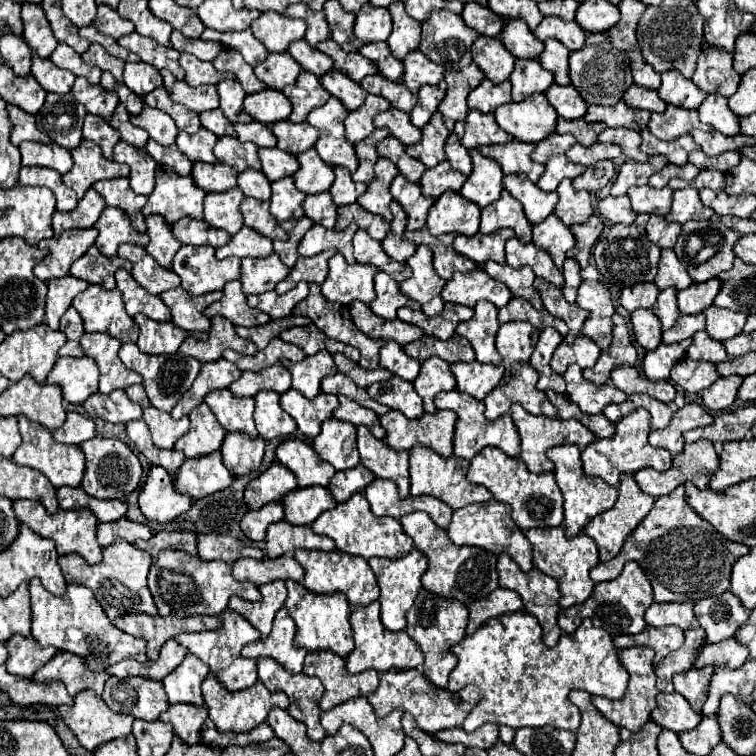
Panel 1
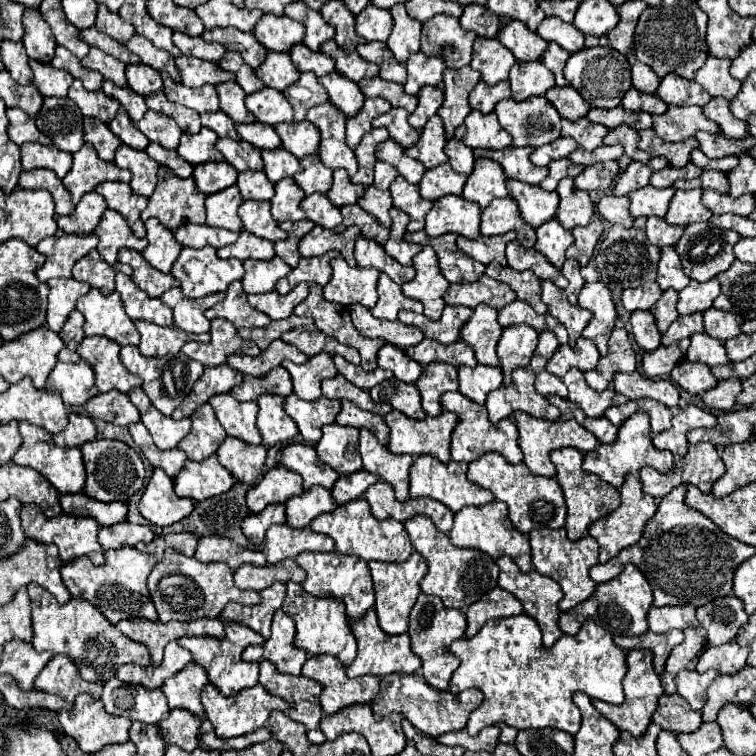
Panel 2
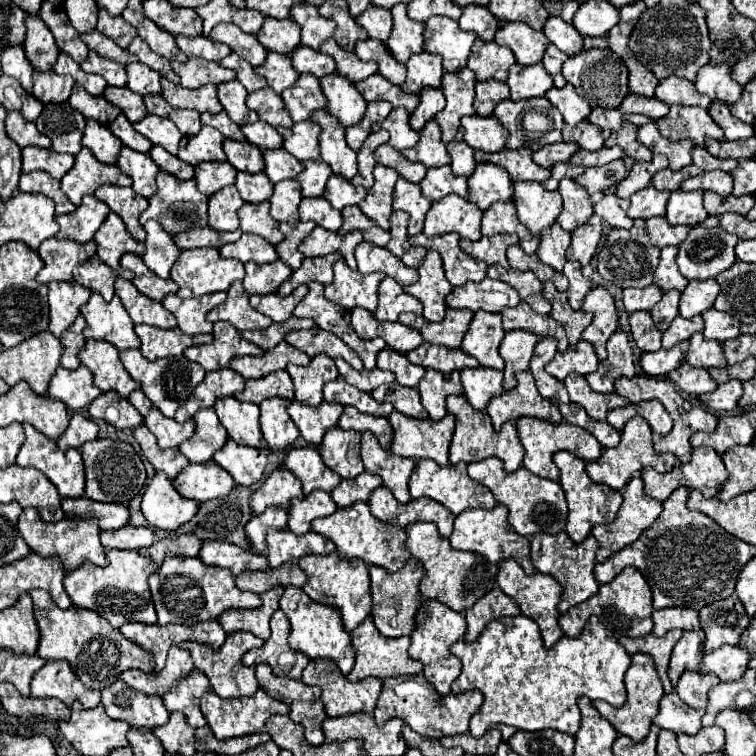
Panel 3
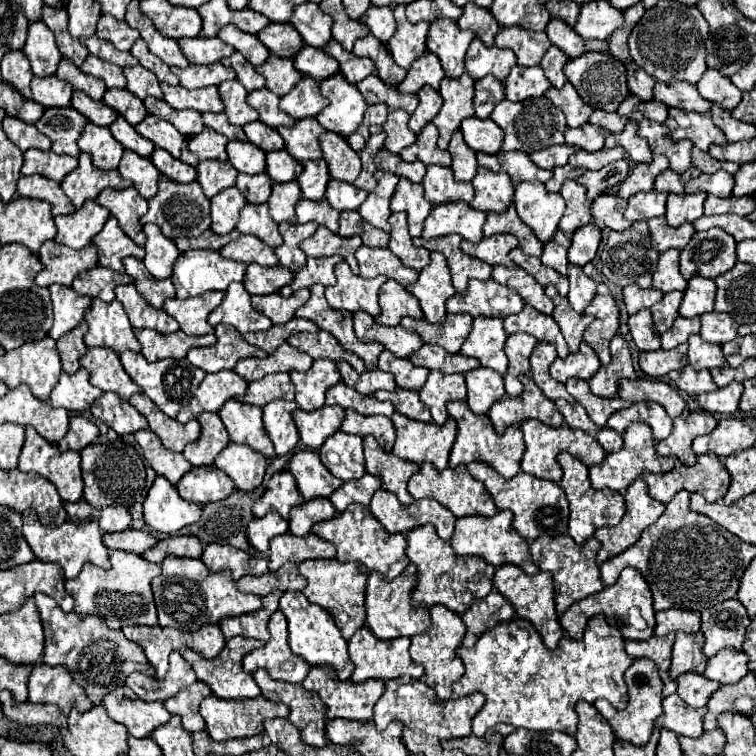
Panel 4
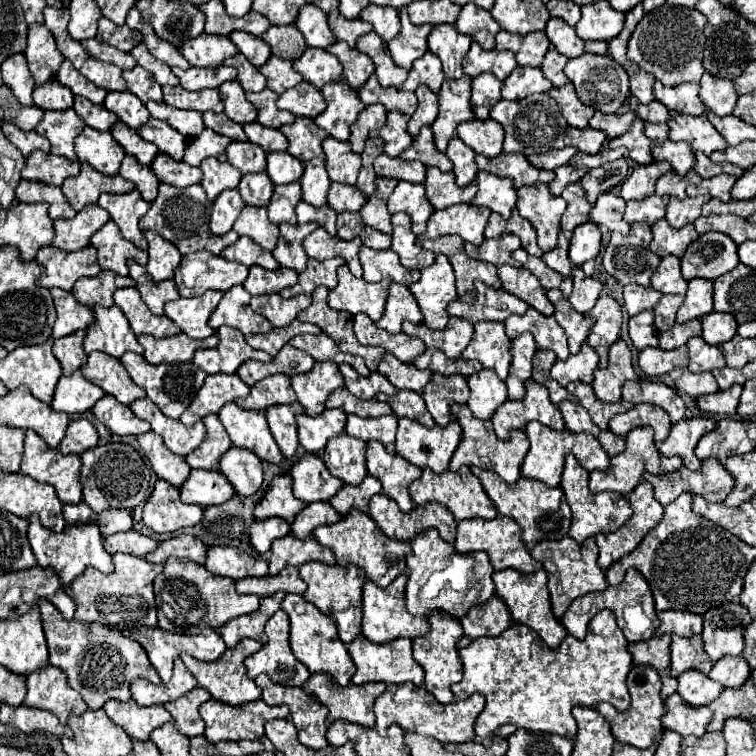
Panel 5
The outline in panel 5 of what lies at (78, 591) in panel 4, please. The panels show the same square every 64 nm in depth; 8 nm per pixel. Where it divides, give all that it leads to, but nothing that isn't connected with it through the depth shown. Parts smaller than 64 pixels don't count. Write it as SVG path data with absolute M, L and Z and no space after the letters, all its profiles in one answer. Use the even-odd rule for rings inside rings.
M114 554L114 572L102 574L96 568L86 568L72 584L68 584L66 594L78 604L76 620L84 624L106 624L114 630L128 630L138 626L156 626L156 602L152 592L154 578L162 572L162 564L150 564L144 558L136 558L130 554Z

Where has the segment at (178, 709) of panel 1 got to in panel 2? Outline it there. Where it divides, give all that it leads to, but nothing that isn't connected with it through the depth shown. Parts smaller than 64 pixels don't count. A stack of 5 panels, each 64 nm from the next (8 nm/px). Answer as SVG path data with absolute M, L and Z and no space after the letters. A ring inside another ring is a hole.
M172 710L164 724L158 724L160 736L164 738L166 746L178 746L186 752L194 752L198 748L198 728L200 720L196 720L190 712Z

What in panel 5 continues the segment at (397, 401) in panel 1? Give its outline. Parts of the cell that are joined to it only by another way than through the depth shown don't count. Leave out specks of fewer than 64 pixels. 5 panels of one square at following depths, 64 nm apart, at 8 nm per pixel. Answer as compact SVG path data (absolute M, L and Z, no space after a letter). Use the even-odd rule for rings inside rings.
M400 390L396 396L386 396L386 394L380 394L376 396L380 402L388 402L392 406L392 412L398 416L398 418L410 418L410 420L416 420L416 422L428 422L426 426L428 428L434 428L434 420L430 416L430 412L426 410L424 406L424 400L420 394L412 392L412 390Z

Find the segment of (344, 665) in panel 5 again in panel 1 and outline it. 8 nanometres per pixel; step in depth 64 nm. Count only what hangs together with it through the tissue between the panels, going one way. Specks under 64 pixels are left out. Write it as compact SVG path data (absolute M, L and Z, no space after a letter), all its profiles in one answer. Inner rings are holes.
M286 580L286 588L288 588L288 598L284 606L288 608L288 614L292 616L292 620L296 622L294 644L308 652L330 650L338 654L340 658L346 658L354 648L352 628L348 622L350 620L348 600L344 600L344 596L340 596L338 592L336 594L312 594L300 582L292 582L292 580Z

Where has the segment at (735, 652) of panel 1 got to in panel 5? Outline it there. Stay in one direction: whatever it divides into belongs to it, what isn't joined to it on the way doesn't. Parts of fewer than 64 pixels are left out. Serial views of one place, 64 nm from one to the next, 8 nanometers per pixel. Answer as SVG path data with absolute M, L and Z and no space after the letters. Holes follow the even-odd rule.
M724 656L722 660L714 662L708 676L724 688L740 688L750 678L750 666L742 656Z

